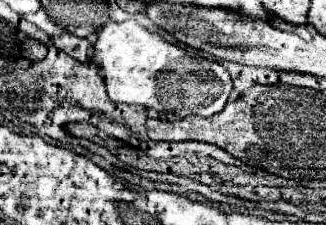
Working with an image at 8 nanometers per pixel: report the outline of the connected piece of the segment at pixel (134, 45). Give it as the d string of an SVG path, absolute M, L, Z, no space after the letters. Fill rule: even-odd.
M132 19L124 23L106 23L98 31L98 39L94 43L94 63L104 71L106 91L114 103L142 103L146 109L168 113L180 119L190 115L212 117L214 113L220 113L232 91L232 79L218 61L202 55L196 57L194 53L190 55L190 51L166 43L160 35L146 31L142 25L138 25Z

